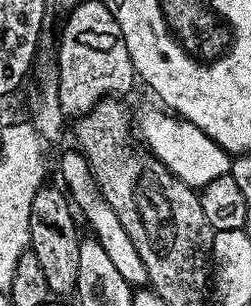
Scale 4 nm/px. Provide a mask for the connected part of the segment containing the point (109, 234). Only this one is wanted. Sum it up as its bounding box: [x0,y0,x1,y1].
[59,149,146,285]

